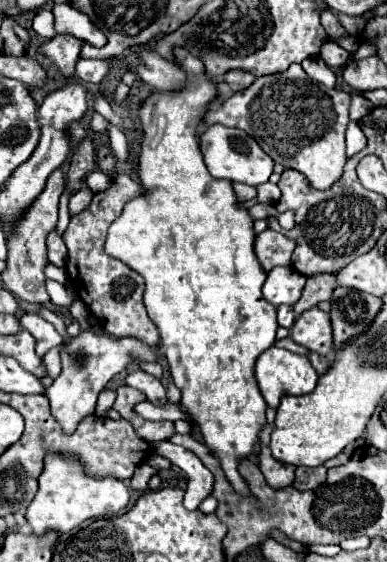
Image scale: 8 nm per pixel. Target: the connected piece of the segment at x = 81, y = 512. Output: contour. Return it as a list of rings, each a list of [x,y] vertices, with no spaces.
[[[46,456],[44,472],[38,482],[40,488],[26,508],[26,520],[32,526],[34,536],[42,536],[50,530],[66,534],[90,518],[114,516],[126,508],[130,498],[130,492],[122,480],[112,476],[100,480],[86,476],[76,460],[64,460],[62,456]]]

